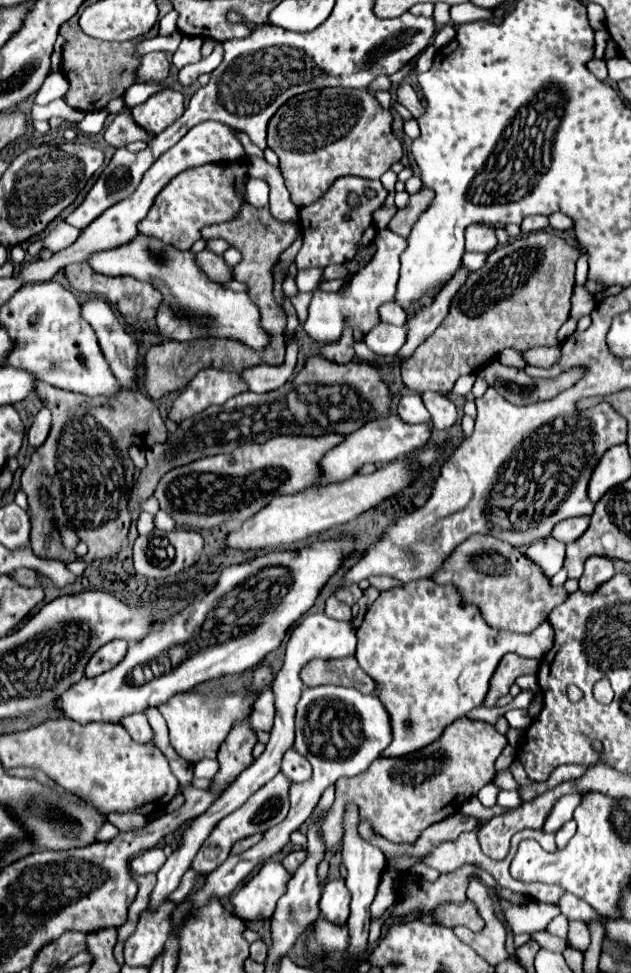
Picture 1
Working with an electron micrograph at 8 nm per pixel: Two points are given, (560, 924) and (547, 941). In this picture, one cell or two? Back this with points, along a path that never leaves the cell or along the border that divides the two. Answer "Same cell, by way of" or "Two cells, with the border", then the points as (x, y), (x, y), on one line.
Two cells, with the border (547, 931), (548, 933), (551, 933), (556, 937), (560, 937), (560, 939), (567, 940)

